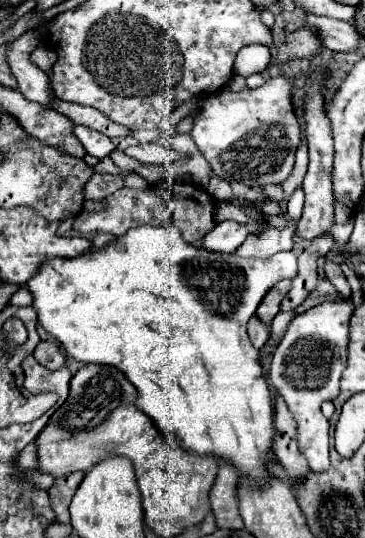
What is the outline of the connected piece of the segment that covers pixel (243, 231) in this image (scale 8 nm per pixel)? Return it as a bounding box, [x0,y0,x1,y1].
[203,221,249,253]

